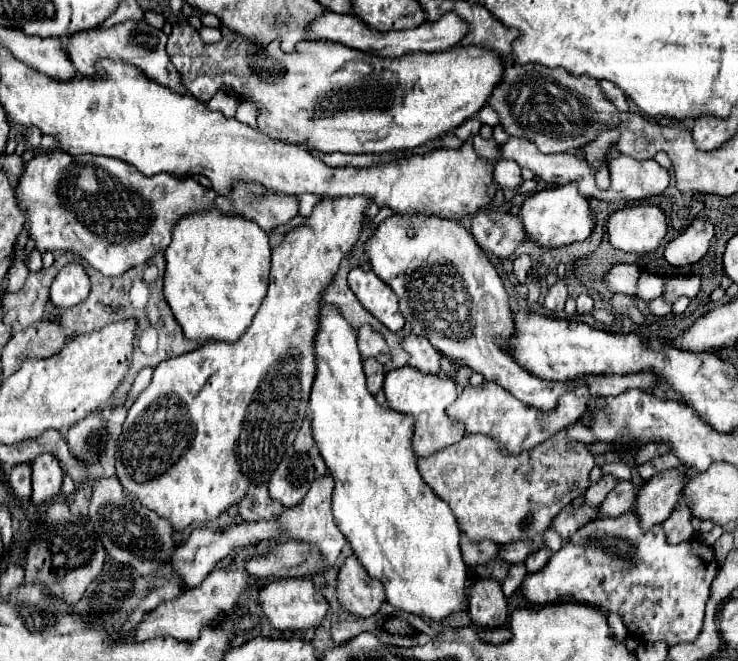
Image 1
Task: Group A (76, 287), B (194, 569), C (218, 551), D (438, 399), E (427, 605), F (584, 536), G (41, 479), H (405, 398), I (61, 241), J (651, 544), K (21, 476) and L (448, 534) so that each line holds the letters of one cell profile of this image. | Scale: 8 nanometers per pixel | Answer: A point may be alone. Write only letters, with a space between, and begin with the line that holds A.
A
B C
D H
E L
F J
G
I
K

